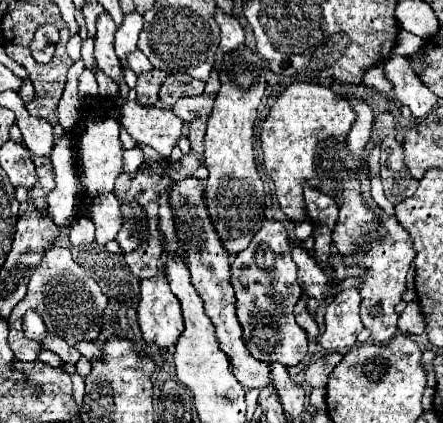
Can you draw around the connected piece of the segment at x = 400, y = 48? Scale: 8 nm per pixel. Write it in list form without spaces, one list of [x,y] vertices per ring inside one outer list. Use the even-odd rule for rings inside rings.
[[[401,30],[399,38],[397,38],[395,46],[393,46],[393,52],[399,54],[399,56],[407,56],[409,58],[409,56],[413,56],[417,52],[419,46],[423,46],[423,40],[419,36],[415,36],[415,34],[407,32],[407,30]]]

